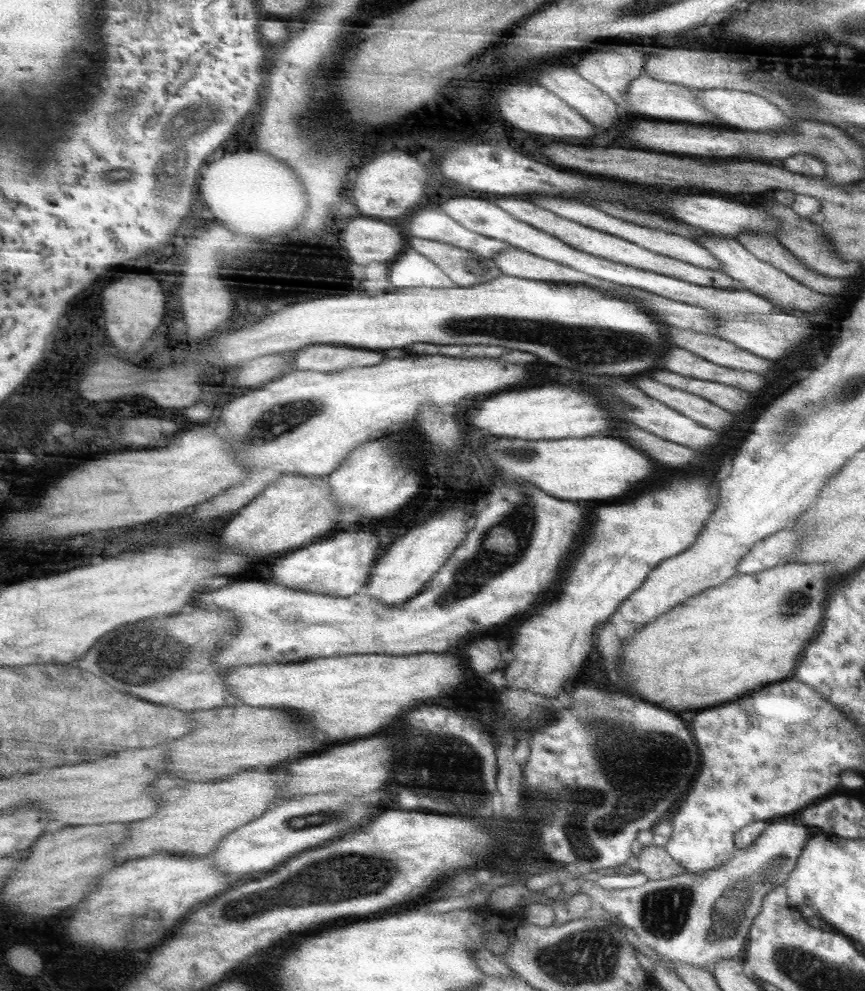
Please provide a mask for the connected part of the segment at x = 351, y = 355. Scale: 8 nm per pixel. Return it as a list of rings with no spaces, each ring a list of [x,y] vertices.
[[[315,344],[307,350],[299,350],[295,358],[297,370],[317,372],[337,372],[340,370],[370,367],[383,362],[383,354],[353,348],[353,346],[335,346],[335,344]]]

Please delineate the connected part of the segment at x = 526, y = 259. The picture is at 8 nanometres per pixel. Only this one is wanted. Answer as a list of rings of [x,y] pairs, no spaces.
[[[511,247],[494,256],[495,264],[503,275],[528,278],[529,280],[549,280],[549,282],[579,283],[605,290],[607,282],[582,272],[568,268],[554,260],[537,256],[532,252]]]

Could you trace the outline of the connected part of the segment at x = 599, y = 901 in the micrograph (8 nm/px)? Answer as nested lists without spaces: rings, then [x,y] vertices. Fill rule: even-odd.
[[[793,816],[795,818],[775,818],[767,821],[763,832],[747,848],[735,848],[731,858],[717,868],[699,873],[681,872],[669,878],[647,880],[639,886],[624,889],[606,890],[597,887],[595,881],[586,880],[580,886],[579,892],[589,896],[594,905],[603,908],[627,928],[631,928],[638,941],[652,948],[659,958],[710,971],[719,961],[742,956],[747,931],[760,909],[762,896],[774,889],[775,885],[782,885],[794,869],[797,857],[811,835],[799,816]]]

